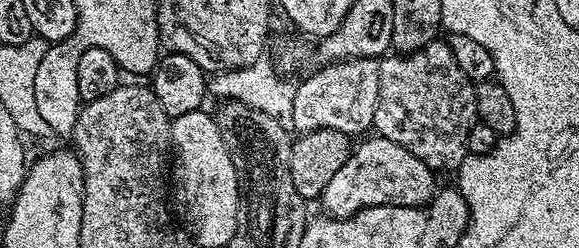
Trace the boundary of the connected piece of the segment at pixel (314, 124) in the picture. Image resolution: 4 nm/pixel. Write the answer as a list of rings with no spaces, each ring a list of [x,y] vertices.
[[[371,56],[317,67],[313,76],[296,84],[291,127],[296,127],[297,133],[323,128],[342,130],[349,138],[355,137],[355,132],[367,133],[374,125],[374,110],[378,106],[379,69],[379,63]]]

